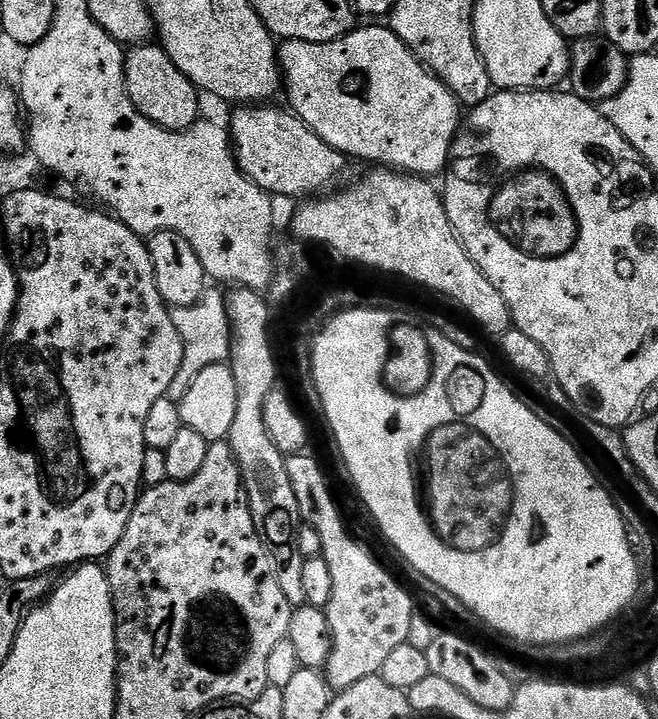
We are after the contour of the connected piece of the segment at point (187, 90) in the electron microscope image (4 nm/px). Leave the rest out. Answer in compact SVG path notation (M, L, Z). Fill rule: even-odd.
M147 42L133 47L124 57L124 85L128 91L130 102L150 122L154 122L167 132L185 132L187 128L196 123L200 112L201 93L170 62L164 49L155 43ZM200 112L200 113L199 113Z

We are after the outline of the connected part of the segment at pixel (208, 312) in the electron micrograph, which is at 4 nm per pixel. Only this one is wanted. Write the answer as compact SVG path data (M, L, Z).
M212 290L205 291L198 302L185 308L172 308L172 321L178 326L178 334L184 343L184 357L178 374L174 374L174 382L170 382L167 399L179 402L182 394L190 390L190 382L206 370L206 366L223 364L229 359L232 347L232 334L228 330L228 305L223 295Z

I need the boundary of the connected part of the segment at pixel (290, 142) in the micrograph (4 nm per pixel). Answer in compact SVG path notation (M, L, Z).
M240 106L233 111L236 113L232 116L232 124L230 123L230 139L232 142L232 151L236 157L236 165L244 171L244 176L247 180L252 180L261 190L276 198L279 198L279 196L304 196L300 198L312 198L317 194L323 193L320 192L323 188L330 187L343 174L344 163L346 163L344 153L335 152L326 142L322 142L322 138L318 138L318 134L311 132L291 111L285 110L283 107L281 107L282 109L272 107L276 106Z

